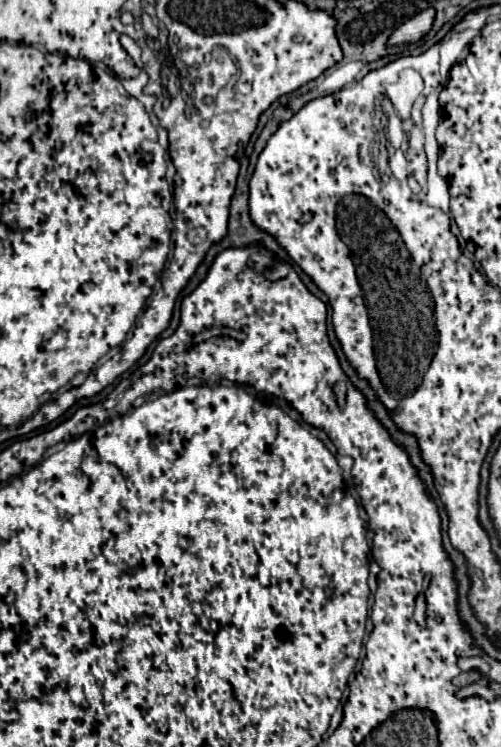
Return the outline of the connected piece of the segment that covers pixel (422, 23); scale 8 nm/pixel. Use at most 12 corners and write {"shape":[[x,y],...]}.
{"shape":[[433,9],[417,13],[389,37],[389,45],[419,41],[431,29]]}

